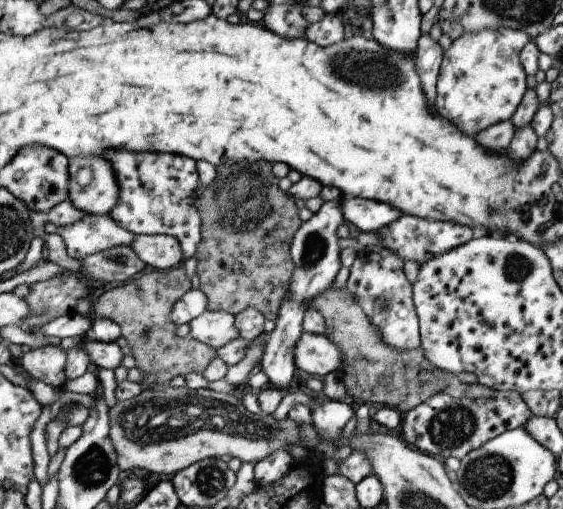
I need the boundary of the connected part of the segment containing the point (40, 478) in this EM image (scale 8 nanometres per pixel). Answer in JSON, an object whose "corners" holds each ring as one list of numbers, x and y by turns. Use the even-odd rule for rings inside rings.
{"corners":[[51,403,43,406,42,415,36,421,36,427,34,427,32,435,30,435,30,441,32,441,32,457,34,457,34,473,36,473,36,477,34,478,41,487,48,477,50,462,46,450,46,439,44,438,44,428,52,419,50,409]]}

